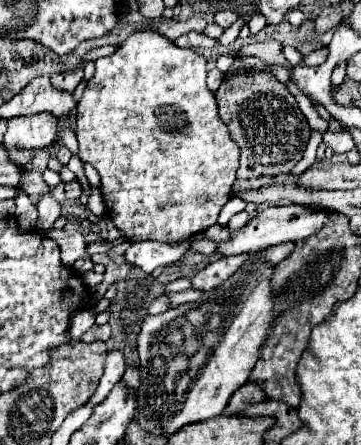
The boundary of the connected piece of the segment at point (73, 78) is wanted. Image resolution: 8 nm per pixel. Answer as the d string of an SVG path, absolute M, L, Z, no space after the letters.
M78 67L78 69L74 69L74 71L56 73L56 75L52 77L52 85L54 85L58 91L68 91L68 93L72 93L72 91L76 89L76 85L82 81L82 77L84 77L84 71L82 71L82 67Z

